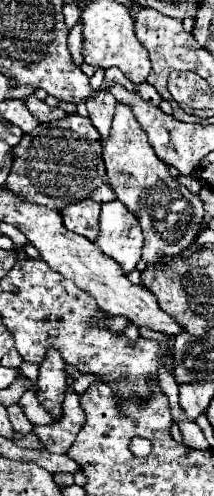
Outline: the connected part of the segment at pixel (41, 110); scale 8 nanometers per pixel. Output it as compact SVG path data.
M28 97L28 99L24 99L24 103L30 109L30 113L34 117L38 117L42 123L48 123L48 121L54 121L54 119L62 119L66 115L64 109L60 109L60 107L48 107L44 101L40 101L36 97Z

